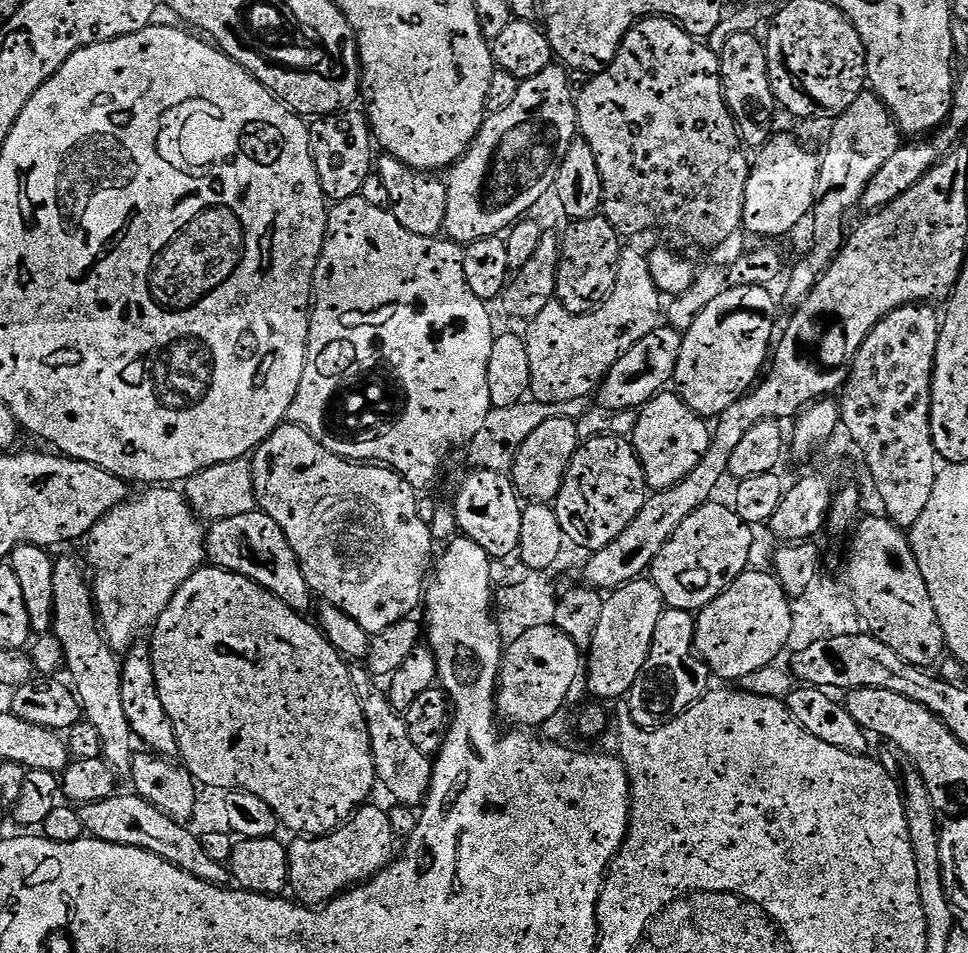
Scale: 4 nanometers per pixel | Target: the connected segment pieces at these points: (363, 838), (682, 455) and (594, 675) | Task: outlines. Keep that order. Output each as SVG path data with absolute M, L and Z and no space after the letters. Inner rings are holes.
M361 803L339 827L332 830L337 832L329 831L315 838L296 838L293 844L287 845L288 882L291 891L296 891L300 896L309 896L312 899L309 901L312 902L323 901L332 894L332 890L339 891L344 882L348 884L352 882L352 878L359 879L360 874L367 875L368 867L387 854L388 847L392 844L392 824L388 821L387 814L372 803Z
M660 390L645 401L635 413L636 425L632 428L632 436L630 435L630 443L636 449L637 456L664 456L657 464L647 465L646 472L649 477L660 476L663 472L670 471L675 464L696 464L709 446L710 424L708 426L704 421L707 419L680 399L675 391L668 391Z
M651 579L628 580L625 584L620 584L608 597L603 597L598 611L594 616L594 627L592 632L592 649L586 652L586 676L588 672L588 688L596 696L601 696L604 700L612 700L615 696L622 697L629 691L638 669L646 656L646 641L651 637L653 624L656 623L658 607L656 603L661 603L662 597L656 590L656 585Z

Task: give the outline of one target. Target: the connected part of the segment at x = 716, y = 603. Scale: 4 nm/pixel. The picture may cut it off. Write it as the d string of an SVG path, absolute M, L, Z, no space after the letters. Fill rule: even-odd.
M771 571L767 572L744 572L740 577L737 578L736 581L733 582L732 585L729 586L725 592L720 592L716 597L713 598L712 601L709 602L708 605L705 606L704 609L701 610L700 616L699 614L695 617L695 652L697 656L699 656L705 664L709 666L711 671L715 673L718 677L720 676L737 676L737 678L742 678L746 676L749 672L753 671L761 663L760 656L764 656L768 651L772 648L772 643L775 642L776 639L779 638L780 635L784 632L784 627L787 626L788 623L791 622L792 618L794 619L793 609L788 608L788 596L789 593L786 591L783 584L778 581L775 575Z

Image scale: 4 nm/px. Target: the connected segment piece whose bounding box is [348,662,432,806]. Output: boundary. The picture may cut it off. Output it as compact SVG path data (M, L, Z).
M360 662L353 663L348 669L350 682L358 694L358 702L362 706L362 714L366 722L366 730L370 738L372 765L376 771L375 779L388 787L388 792L396 800L404 804L421 805L428 793L428 783L432 779L430 756L423 752L421 745L411 737L405 717L394 708L386 695L385 689L379 688L372 681L370 673Z

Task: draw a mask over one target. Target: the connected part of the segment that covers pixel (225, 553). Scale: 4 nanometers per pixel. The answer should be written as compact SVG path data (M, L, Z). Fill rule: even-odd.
M259 506L237 507L225 511L217 520L208 524L208 533L204 536L204 544L208 547L208 556L213 565L228 568L231 572L250 578L258 586L272 592L286 606L301 614L308 614L312 608L312 592L308 580L302 574L300 563L296 561L290 542L286 542L286 534L282 534L282 526L270 518Z

